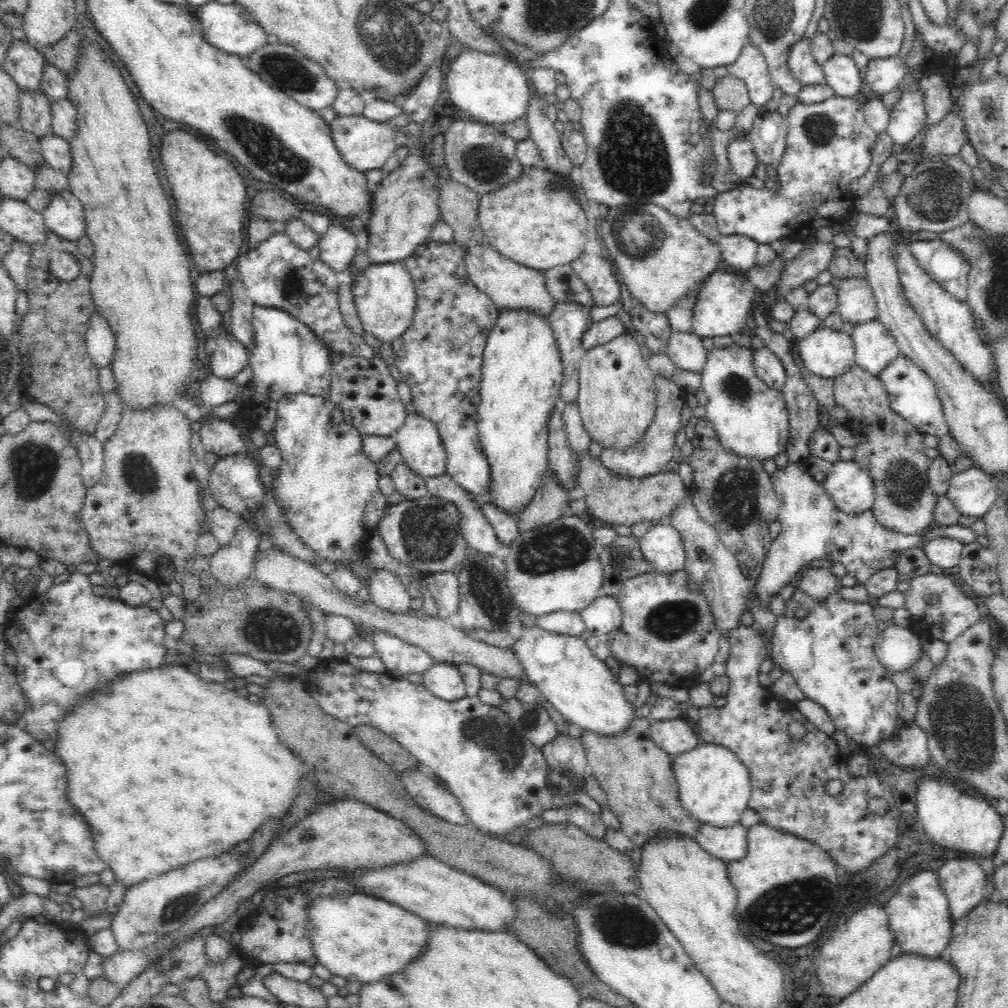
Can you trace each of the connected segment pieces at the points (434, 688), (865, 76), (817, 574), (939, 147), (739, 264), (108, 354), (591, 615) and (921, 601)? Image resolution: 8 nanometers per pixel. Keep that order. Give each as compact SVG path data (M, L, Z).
M433 664L422 676L423 685L442 700L452 701L466 696L463 678L454 664Z
M898 53L888 58L869 59L862 71L862 80L880 97L897 88L906 66L905 57L900 57Z
M809 566L798 575L794 585L808 596L825 599L828 594L839 590L838 580L838 577L832 574L828 568Z
M951 112L942 118L942 122L932 126L924 134L924 142L920 148L923 148L927 154L939 154L938 156L941 154L960 155L965 142L963 122Z
M722 235L717 242L721 250L721 260L726 262L730 270L747 271L756 262L758 244L751 238L736 235Z
M98 312L92 316L85 338L87 356L94 363L94 367L99 370L111 365L116 339Z
M599 596L592 604L580 611L585 622L585 630L593 636L607 635L618 630L622 622L622 609L617 598L613 596Z
M924 574L909 580L910 589L906 593L906 608L912 613L915 631L929 632L947 643L958 638L977 618L982 615L978 604L967 598L960 587L947 574Z

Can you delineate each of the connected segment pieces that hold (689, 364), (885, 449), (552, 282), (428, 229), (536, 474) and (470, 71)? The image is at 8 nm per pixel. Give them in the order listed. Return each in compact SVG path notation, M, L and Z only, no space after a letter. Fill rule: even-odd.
M673 333L666 355L676 365L676 369L698 375L703 372L708 358L701 338L694 333Z
M852 366L833 382L835 404L846 408L849 418L844 422L845 427L858 442L858 446L854 446L854 461L870 471L874 483L872 511L878 522L898 534L921 535L933 526L938 498L929 484L931 459L924 453L923 433L891 409L884 385L861 367Z
M571 265L557 266L543 271L544 286L554 303L576 302L592 307L588 287L578 278Z
M416 144L402 166L388 173L371 194L369 219L367 220L366 248L354 253L347 266L352 280L358 272L372 264L386 264L403 261L414 254L417 246L430 240L434 225L441 219L437 200L440 194L440 180L436 178L428 164L424 163L424 149Z
M500 310L494 322L484 352L480 378L480 404L477 407L479 442L490 465L490 492L488 500L508 513L515 514L531 499L542 484L547 470L548 420L557 405L560 405L560 388L563 380L563 365L560 350L555 340L549 319L534 310Z
M468 48L448 64L445 77L452 102L460 111L470 114L474 122L503 125L525 116L530 100L528 77L510 57L492 56Z

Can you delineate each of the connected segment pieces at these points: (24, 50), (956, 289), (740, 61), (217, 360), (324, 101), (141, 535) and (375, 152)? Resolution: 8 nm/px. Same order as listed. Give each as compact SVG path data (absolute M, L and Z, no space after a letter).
M13 41L2 62L6 74L12 77L21 92L38 92L41 90L42 74L45 60L34 49L34 44Z
M914 240L909 251L918 264L954 299L967 301L968 263L941 240Z
M752 42L746 43L727 71L747 84L751 104L764 109L777 86L762 51Z
M230 332L212 338L212 341L210 367L214 377L233 380L249 364L249 353Z
M270 41L264 48L256 50L254 56L244 60L250 70L262 76L270 86L286 93L296 103L312 111L323 110L334 105L339 88L336 81L328 76L326 69L318 62L298 52L292 45Z
M152 406L142 411L123 408L114 436L104 445L100 480L86 491L79 512L89 547L96 558L112 560L129 571L142 573L159 585L182 584L186 574L200 578L211 568L211 555L196 553L196 542L205 531L208 513L200 503L196 477L190 465L193 456L190 423L174 406Z
M336 115L328 125L340 156L358 172L382 168L398 147L394 140L395 131L388 122L376 122L364 115Z

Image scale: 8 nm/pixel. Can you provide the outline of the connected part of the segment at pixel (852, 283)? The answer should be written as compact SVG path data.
M833 277L830 283L837 290L837 312L844 323L858 325L877 319L877 305L866 278Z

